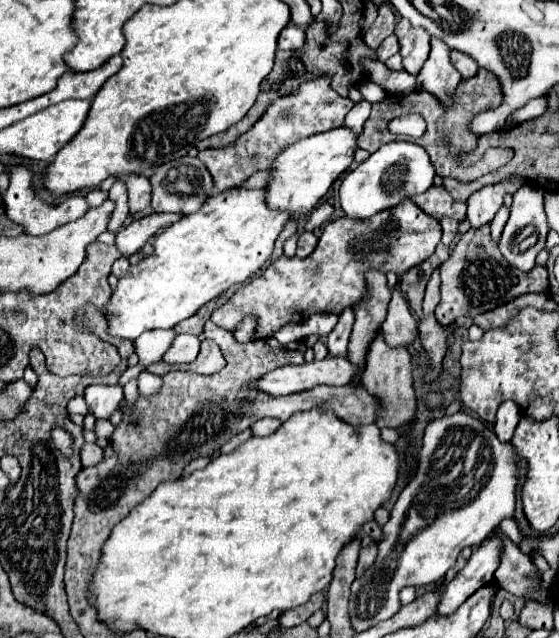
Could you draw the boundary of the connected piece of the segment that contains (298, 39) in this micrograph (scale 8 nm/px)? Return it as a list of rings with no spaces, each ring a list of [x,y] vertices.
[[[287,25],[279,35],[279,49],[285,49],[285,51],[303,49],[305,39],[307,37],[305,37],[303,29],[297,29],[297,25]]]

